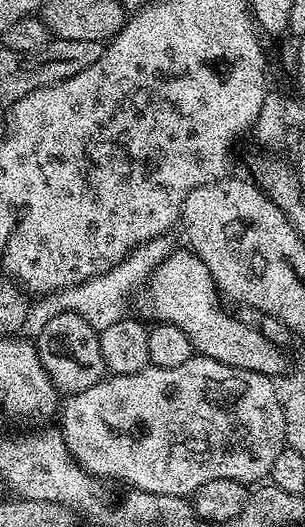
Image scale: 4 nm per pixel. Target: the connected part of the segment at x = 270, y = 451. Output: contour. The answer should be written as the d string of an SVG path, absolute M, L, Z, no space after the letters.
M194 356L186 360L186 364L178 364L178 368L158 368L154 365L147 365L143 370L133 374L112 374L100 379L98 384L86 388L82 392L71 395L67 399L68 403L63 403L64 423L62 429L64 438L81 465L85 465L93 474L103 476L105 479L121 478L128 482L129 487L148 492L158 492L159 494L179 494L181 496L192 496L202 484L209 480L238 480L245 484L256 484L267 479L272 473L274 460L278 460L278 452L286 448L284 440L284 418L286 410L280 407L282 398L276 395L276 390L272 387L273 379L266 374L259 374L246 368L234 368L222 364L213 358Z

